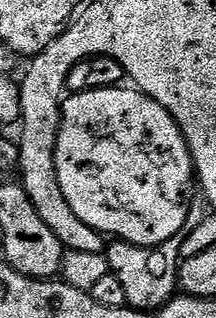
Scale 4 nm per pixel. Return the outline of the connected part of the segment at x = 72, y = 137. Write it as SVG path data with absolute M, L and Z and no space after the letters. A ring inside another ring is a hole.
M103 87L97 90L74 93L62 103L61 124L60 130L57 132L56 150L54 152L56 158L55 174L68 205L71 206L76 216L85 225L91 226L92 229L104 236L122 239L125 243L132 244L133 247L159 248L165 245L163 243L175 237L181 230L183 232L184 228L188 225L187 218L191 206L191 186L193 184L194 187L195 184L193 159L189 148L185 144L181 128L175 122L170 112L161 103L155 102L154 99L140 89L130 88L131 90L129 90L125 87Z

